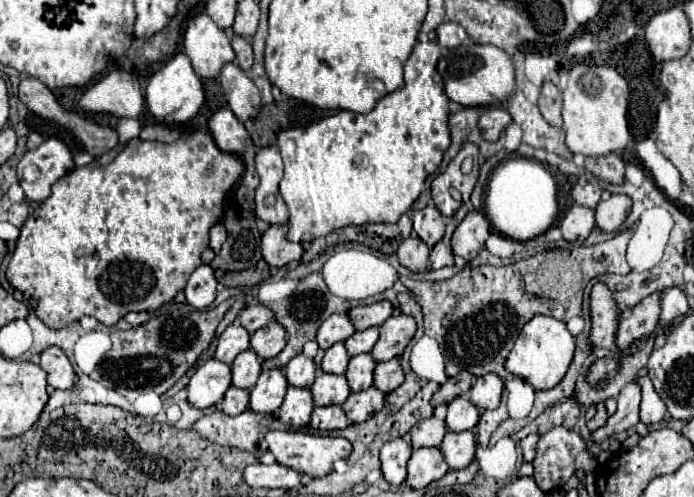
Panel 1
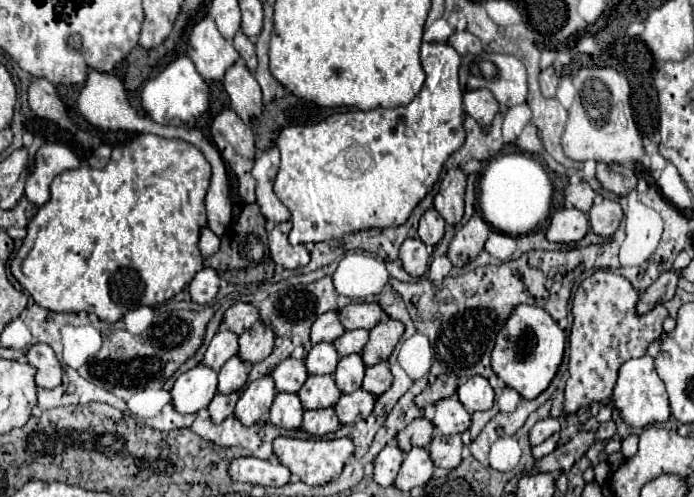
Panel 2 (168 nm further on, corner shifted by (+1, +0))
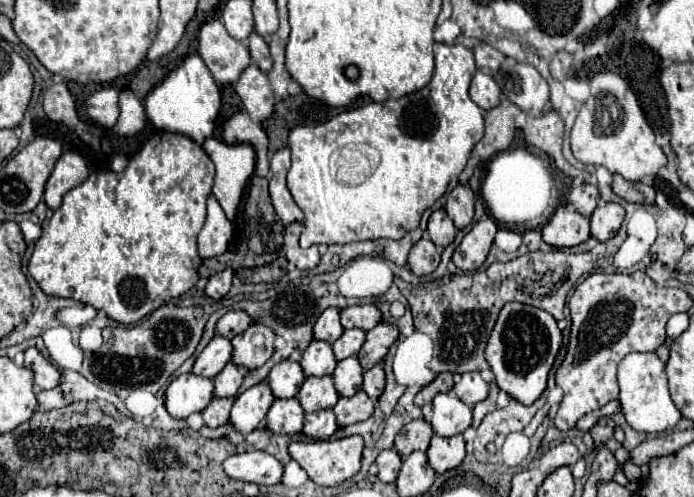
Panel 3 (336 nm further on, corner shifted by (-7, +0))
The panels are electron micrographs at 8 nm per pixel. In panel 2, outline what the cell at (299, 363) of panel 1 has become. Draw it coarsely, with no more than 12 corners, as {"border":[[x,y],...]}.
{"border":[[286,358],[272,370],[278,392],[298,392],[308,378],[302,360]]}

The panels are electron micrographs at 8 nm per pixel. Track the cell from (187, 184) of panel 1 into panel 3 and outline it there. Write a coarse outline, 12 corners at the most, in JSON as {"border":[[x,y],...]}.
{"border":[[157,132],[42,224],[46,296],[134,324],[198,282],[214,162]]}

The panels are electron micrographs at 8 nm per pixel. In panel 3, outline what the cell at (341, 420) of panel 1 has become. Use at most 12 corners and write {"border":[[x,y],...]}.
{"border":[[332,410],[310,412],[304,434],[312,440],[328,440],[338,430]]}

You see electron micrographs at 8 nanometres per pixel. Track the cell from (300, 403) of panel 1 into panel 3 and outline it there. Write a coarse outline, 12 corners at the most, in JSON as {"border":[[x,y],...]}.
{"border":[[296,398],[274,400],[266,426],[296,434],[304,410]]}

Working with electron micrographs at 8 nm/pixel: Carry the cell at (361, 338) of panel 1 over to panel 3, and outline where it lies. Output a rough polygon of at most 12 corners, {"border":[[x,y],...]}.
{"border":[[344,330],[332,344],[336,360],[356,356],[364,344],[364,330]]}

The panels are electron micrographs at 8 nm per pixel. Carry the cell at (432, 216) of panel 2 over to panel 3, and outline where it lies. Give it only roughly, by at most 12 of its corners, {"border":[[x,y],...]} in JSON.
{"border":[[444,210],[432,212],[428,236],[438,246],[454,240],[456,226]]}

